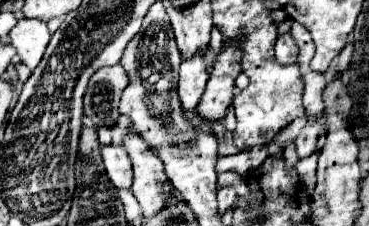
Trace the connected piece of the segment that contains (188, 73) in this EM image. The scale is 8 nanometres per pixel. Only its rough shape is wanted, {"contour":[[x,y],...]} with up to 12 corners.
{"contour":[[199,57],[181,63],[179,101],[193,111],[209,73]]}

